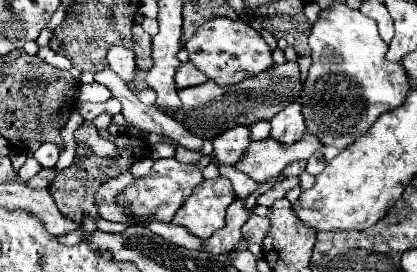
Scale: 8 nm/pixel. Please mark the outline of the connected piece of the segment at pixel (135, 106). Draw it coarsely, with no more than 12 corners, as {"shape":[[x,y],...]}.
{"shape":[[109,68],[95,82],[123,104],[123,116],[143,132],[169,136],[187,150],[201,150],[201,138],[181,122],[141,104]]}

